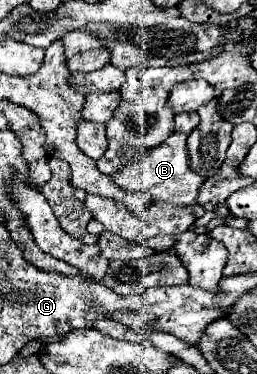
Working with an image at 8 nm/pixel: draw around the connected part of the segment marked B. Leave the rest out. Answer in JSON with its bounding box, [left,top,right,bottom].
[112,133,204,217]

